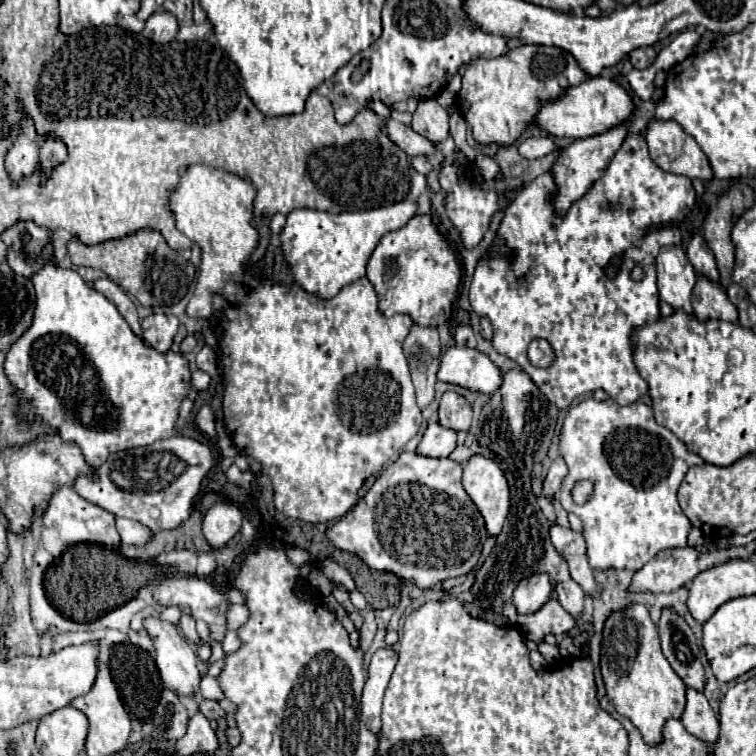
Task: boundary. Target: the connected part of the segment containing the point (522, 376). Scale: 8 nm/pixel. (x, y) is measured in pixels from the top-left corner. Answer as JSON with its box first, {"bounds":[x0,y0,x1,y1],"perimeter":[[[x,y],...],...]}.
{"bounds":[473,370,585,622],"perimeter":[[[523,370],[503,372],[501,386],[491,394],[491,400],[485,404],[479,416],[479,454],[497,460],[511,488],[511,512],[505,520],[501,536],[497,536],[493,552],[477,572],[477,580],[473,584],[475,600],[481,608],[479,616],[485,616],[487,620],[493,618],[493,622],[501,622],[501,606],[511,600],[515,584],[531,576],[531,572],[547,572],[555,582],[559,582],[557,596],[561,606],[575,620],[583,616],[585,594],[577,584],[573,584],[573,580],[569,580],[569,572],[565,572],[565,560],[557,556],[557,550],[549,540],[549,520],[541,514],[535,502],[535,494],[531,492],[531,466],[545,458],[557,418],[559,410],[547,400],[545,394],[541,394],[541,390]]]}

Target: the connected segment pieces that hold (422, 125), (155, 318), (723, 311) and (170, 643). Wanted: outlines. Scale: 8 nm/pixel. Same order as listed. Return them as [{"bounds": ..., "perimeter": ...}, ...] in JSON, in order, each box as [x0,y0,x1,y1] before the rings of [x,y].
[{"bounds":[411,98,449,144],"perimeter":[[[435,98],[421,100],[413,114],[411,128],[433,144],[443,142],[449,136],[449,112],[439,106]]]},{"bounds":[143,314,177,354],"perimeter":[[[151,314],[143,322],[143,342],[151,348],[155,348],[161,354],[167,354],[173,344],[173,336],[177,332],[177,316],[173,314]]]},{"bounds":[691,274,737,322],"perimeter":[[[703,274],[697,276],[691,302],[693,302],[693,312],[699,320],[717,318],[717,320],[737,322],[737,308],[733,308],[733,304],[729,302],[723,286]]]},{"bounds":[143,616,199,694],"perimeter":[[[151,616],[151,618],[143,620],[143,628],[149,634],[149,638],[153,640],[155,654],[157,654],[155,662],[157,662],[157,668],[159,668],[159,674],[161,674],[165,686],[171,690],[177,690],[181,694],[193,694],[199,688],[197,656],[195,656],[195,650],[189,646],[189,642],[183,640],[179,626],[173,622],[161,620],[159,616]]]}]

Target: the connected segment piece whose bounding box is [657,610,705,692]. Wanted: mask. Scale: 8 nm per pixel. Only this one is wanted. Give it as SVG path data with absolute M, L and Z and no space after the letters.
M663 610L657 628L661 636L661 650L671 668L677 672L687 688L703 692L705 670L701 664L701 652L687 622L673 610Z

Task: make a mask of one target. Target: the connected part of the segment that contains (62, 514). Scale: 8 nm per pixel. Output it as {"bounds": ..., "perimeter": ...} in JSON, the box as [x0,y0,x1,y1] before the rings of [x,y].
{"bounds":[41,486,121,546],"perimeter":[[[59,486],[53,492],[41,520],[47,528],[59,530],[61,540],[69,546],[79,544],[79,542],[95,542],[95,544],[105,544],[105,546],[117,546],[121,542],[117,532],[115,532],[115,524],[113,524],[115,516],[109,514],[107,510],[83,500],[71,486]]]}

